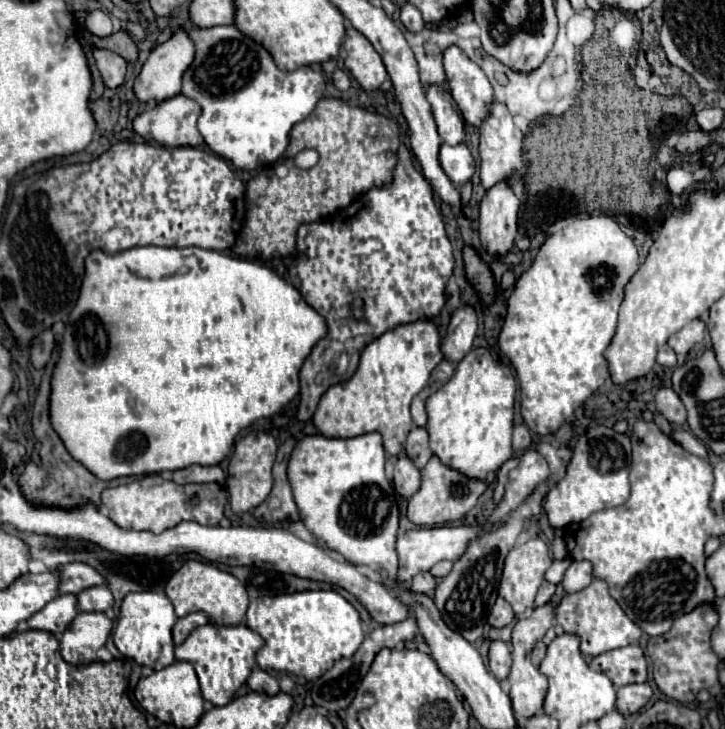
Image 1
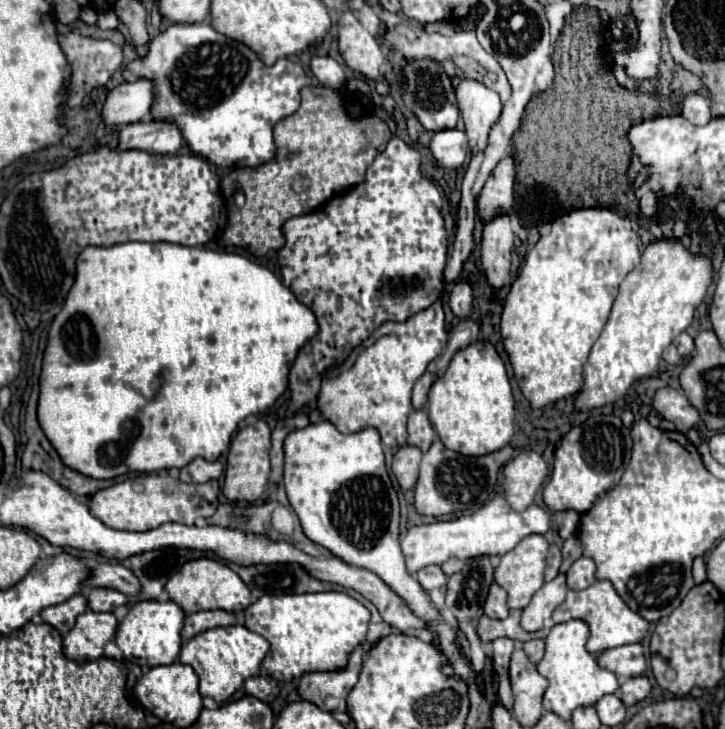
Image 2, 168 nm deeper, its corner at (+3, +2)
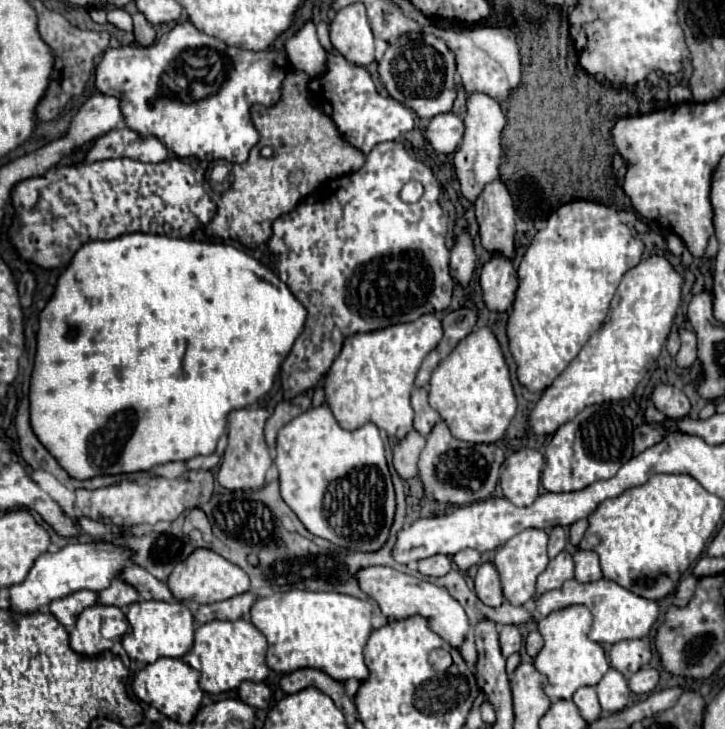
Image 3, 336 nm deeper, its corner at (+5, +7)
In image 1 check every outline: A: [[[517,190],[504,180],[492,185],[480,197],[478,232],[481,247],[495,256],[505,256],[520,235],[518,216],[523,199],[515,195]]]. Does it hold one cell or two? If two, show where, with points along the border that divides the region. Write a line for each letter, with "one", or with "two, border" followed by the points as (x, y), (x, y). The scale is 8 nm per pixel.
A: one

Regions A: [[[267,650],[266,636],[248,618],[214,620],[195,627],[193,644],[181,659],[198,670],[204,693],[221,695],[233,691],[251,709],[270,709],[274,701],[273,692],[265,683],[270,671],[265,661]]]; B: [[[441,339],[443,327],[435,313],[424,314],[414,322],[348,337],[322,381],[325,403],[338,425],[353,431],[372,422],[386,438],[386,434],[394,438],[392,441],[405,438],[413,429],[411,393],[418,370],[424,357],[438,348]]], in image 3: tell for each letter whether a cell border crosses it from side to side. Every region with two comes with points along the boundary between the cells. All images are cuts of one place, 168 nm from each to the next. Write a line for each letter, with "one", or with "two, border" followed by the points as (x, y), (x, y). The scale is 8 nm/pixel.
A: two, border (264, 681), (244, 680), (235, 689), (236, 691)
B: one

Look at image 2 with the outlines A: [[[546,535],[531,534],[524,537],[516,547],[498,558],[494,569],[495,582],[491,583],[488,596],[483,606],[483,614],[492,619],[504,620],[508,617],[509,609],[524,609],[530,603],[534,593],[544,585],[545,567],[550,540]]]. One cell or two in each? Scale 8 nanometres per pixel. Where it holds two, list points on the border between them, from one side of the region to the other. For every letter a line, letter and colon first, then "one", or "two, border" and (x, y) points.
A: two, border (494, 582), (497, 582), (506, 592), (506, 604), (509, 608)

